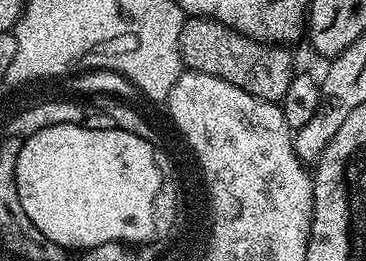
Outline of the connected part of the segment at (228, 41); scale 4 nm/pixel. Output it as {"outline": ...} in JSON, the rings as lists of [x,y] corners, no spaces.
{"outline":[[[188,17],[180,36],[180,59],[191,72],[226,79],[226,83],[234,83],[258,99],[277,103],[283,102],[286,87],[298,69],[288,49],[280,43],[250,39],[209,17]]]}

